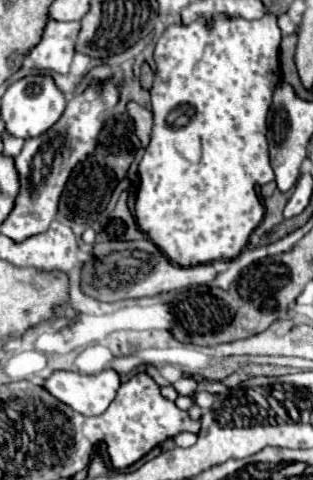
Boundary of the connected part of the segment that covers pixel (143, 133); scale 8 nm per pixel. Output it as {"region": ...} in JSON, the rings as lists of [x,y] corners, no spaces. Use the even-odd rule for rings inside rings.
{"region":[[[128,103],[128,113],[136,121],[136,133],[142,141],[142,145],[146,147],[150,141],[150,131],[152,131],[152,111],[148,111],[136,103]]]}

